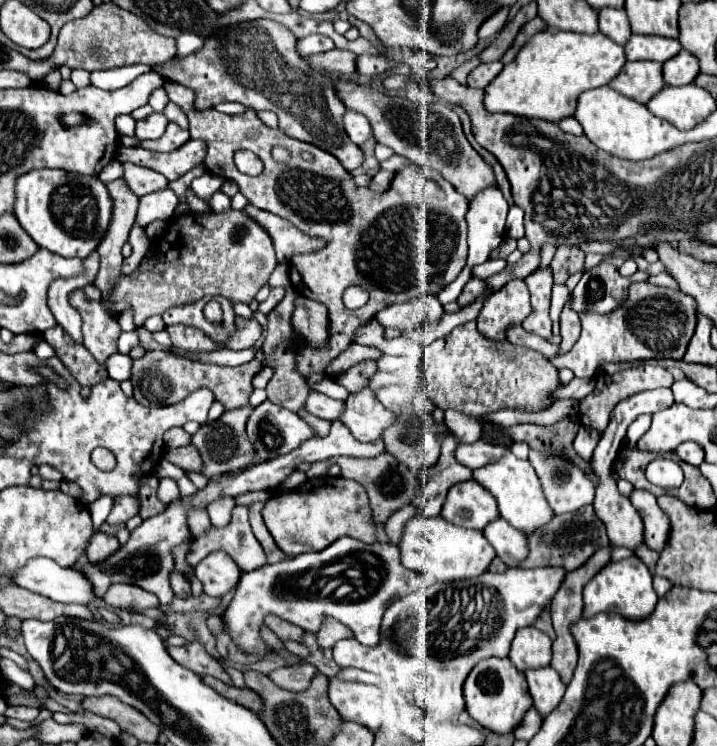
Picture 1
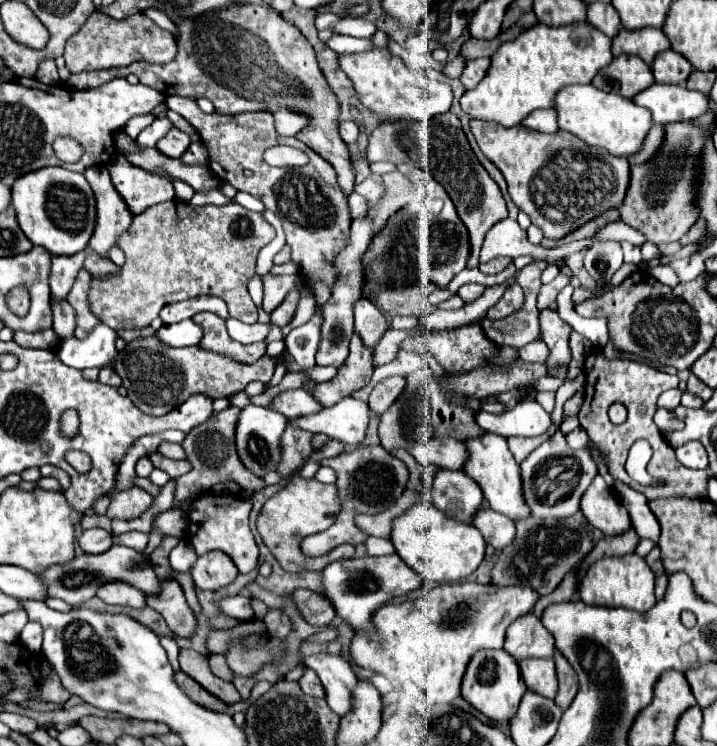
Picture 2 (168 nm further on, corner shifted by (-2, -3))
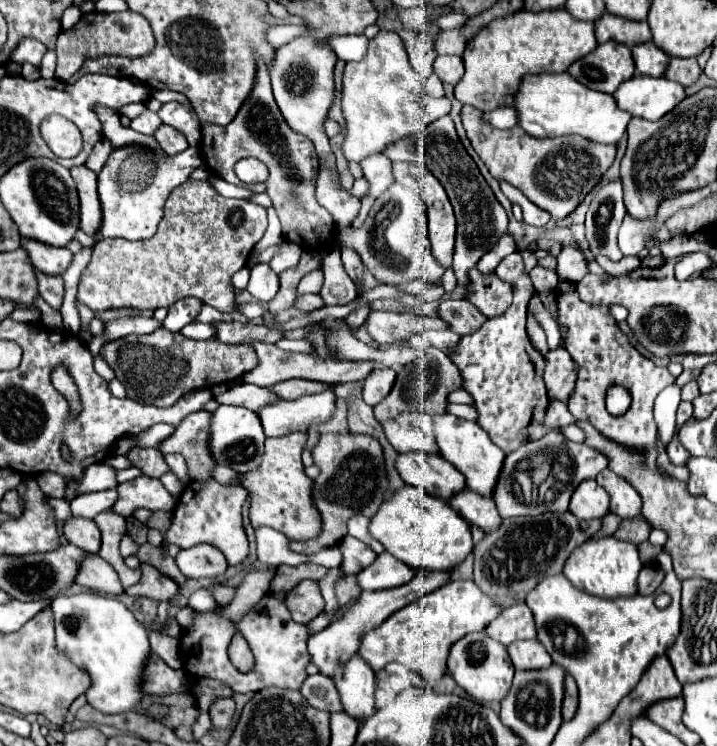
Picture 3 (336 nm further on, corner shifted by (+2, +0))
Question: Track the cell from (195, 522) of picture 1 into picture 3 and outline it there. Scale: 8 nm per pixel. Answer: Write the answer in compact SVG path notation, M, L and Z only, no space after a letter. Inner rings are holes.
M95 464L87 468L83 486L79 486L79 494L93 490L109 490L115 486L117 486L117 470L109 464Z

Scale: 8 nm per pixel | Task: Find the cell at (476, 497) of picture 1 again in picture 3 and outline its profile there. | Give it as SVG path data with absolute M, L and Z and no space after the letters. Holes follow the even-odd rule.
M423 452L399 454L395 466L407 484L419 486L443 502L449 502L467 488L463 474L459 474L459 470L455 470L455 466L451 466L443 456Z

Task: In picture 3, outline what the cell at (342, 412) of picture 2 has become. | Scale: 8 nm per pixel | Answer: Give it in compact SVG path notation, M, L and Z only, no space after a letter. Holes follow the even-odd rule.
M325 390L321 394L311 394L311 396L299 398L299 400L279 400L275 404L259 410L259 418L263 422L265 436L287 436L291 432L305 432L307 428L311 428L315 424L327 422L333 416L333 412L335 412L335 392Z

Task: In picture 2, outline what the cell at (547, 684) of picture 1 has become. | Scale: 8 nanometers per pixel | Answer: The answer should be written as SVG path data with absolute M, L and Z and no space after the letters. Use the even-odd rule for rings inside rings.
M549 657L549 659L523 659L523 661L519 661L519 667L521 667L521 677L531 691L535 691L543 697L555 699L557 675L555 675L553 657Z

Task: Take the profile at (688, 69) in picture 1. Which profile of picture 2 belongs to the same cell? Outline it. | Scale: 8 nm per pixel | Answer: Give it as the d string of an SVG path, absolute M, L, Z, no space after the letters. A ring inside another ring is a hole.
M667 49L663 53L659 53L653 61L651 61L651 71L657 83L673 83L673 85L681 85L687 81L687 77L691 75L693 67L691 63L681 57L677 51Z

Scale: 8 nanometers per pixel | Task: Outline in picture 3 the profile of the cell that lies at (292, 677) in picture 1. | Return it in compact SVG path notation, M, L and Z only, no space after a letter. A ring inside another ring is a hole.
M323 674L307 676L305 682L301 684L301 694L311 706L315 706L319 710L327 710L327 712L343 710L333 678L327 678Z

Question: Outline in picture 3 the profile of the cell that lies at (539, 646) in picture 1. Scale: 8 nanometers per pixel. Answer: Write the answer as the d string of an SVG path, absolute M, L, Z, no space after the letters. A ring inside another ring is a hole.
M525 602L505 608L503 614L499 614L499 618L495 618L495 622L491 622L485 632L505 646L509 646L517 640L535 640L537 638L533 612L529 610L529 606Z

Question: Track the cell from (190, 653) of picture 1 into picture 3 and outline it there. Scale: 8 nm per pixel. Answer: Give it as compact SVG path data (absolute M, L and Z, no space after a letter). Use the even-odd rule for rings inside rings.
M215 698L211 708L209 708L209 716L211 716L213 726L227 728L233 712L235 712L235 700L233 698Z

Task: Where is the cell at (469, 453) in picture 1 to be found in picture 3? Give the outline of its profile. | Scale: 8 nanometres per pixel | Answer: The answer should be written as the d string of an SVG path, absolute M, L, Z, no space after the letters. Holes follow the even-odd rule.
M405 412L391 422L383 422L383 430L399 454L439 454L439 446L433 436L433 420L423 412Z

